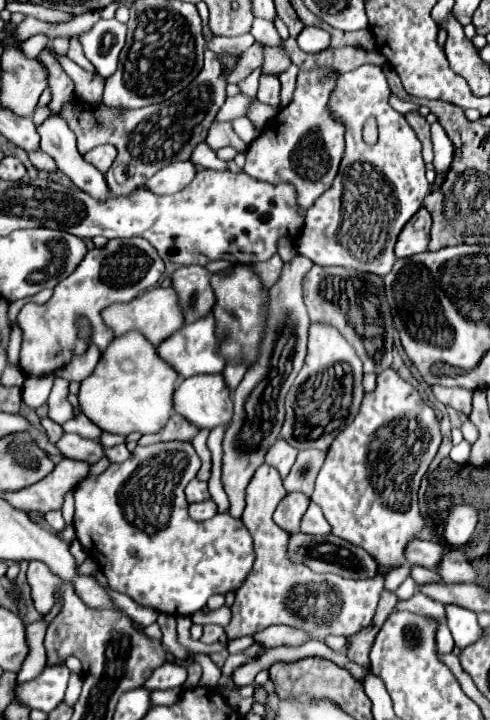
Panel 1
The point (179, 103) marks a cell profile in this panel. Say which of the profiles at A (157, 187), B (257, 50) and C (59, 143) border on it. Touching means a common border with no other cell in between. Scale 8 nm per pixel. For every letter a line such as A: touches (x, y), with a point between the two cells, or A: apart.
A: touches (162, 168)
B: touches (232, 70)
C: touches (72, 133)

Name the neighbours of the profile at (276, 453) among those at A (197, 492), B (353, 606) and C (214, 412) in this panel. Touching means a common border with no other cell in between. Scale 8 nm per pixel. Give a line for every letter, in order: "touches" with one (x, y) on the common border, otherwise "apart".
A: apart
B: touches (275, 468)
C: apart

